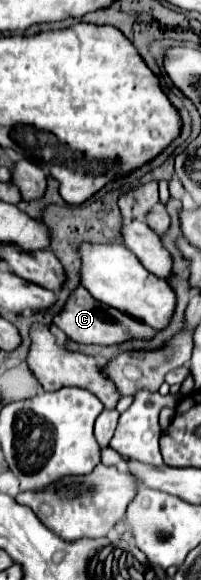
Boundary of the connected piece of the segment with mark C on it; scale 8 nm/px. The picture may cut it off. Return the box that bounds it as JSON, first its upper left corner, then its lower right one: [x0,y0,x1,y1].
[53,287,155,345]

